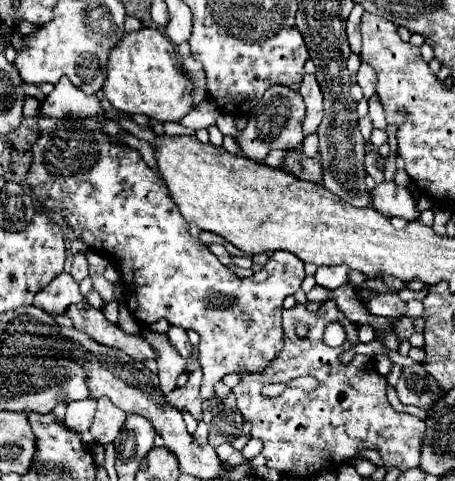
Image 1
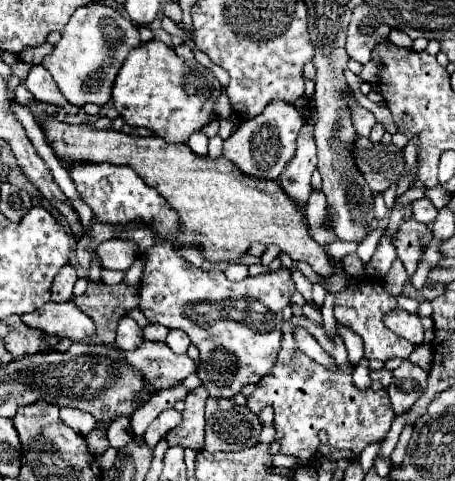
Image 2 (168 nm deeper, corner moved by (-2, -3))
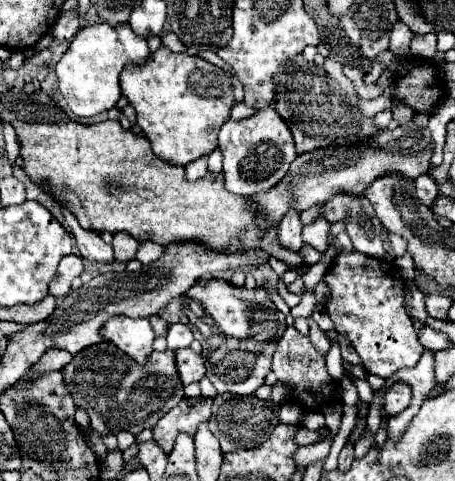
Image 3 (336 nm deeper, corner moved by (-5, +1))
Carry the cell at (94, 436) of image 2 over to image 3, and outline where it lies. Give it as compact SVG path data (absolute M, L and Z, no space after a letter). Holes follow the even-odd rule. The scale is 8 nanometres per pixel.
M99 342L75 354L73 362L61 370L65 386L73 396L83 396L85 412L91 418L91 428L99 434L131 432L137 434L143 428L153 428L161 416L175 408L183 398L183 384L177 376L177 364L173 360L175 350L153 352L147 364L139 366L135 360L113 348L109 342Z

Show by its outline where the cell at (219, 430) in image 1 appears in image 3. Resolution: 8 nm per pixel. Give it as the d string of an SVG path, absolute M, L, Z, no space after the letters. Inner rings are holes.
M217 394L213 400L209 430L219 438L221 450L233 452L239 448L257 448L261 446L269 434L279 424L279 404L271 400L261 400L257 396L233 396L233 394Z

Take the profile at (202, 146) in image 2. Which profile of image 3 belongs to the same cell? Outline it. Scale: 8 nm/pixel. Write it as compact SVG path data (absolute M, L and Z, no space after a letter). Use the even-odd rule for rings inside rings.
M205 156L185 166L185 178L187 180L199 180L205 174L207 174L207 158Z

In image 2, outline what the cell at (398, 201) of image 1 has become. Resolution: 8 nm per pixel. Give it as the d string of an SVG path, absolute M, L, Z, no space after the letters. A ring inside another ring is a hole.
M428 198L414 200L410 206L412 206L412 216L414 216L414 220L418 220L418 222L422 222L422 224L434 222L438 210L432 206L432 202L430 202Z

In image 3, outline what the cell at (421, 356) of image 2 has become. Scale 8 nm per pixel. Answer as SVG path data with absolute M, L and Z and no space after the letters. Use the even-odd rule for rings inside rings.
M425 350L423 358L419 360L419 364L415 368L399 370L389 380L391 382L403 382L403 384L417 388L417 406L421 408L427 392L435 386L433 384L433 354L429 350Z

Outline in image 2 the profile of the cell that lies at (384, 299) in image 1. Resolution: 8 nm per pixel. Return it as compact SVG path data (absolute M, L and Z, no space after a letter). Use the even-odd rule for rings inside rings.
M396 308L394 312L388 312L384 316L384 324L394 334L406 338L412 344L422 344L424 342L424 328L422 328L422 322L416 314L410 314L402 308Z

